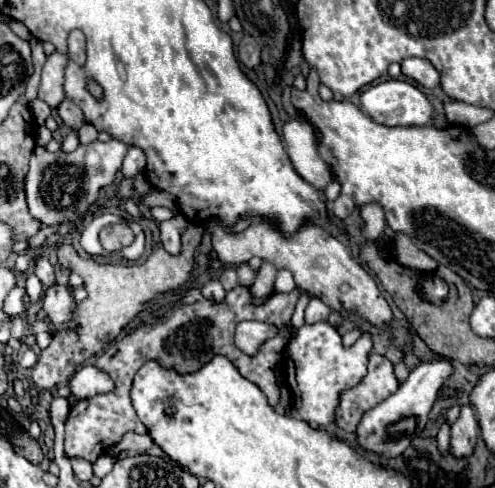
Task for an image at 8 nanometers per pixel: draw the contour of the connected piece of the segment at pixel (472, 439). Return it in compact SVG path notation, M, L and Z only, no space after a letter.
M471 406L461 408L459 420L451 426L451 452L455 458L467 458L473 454L479 436L477 418Z

